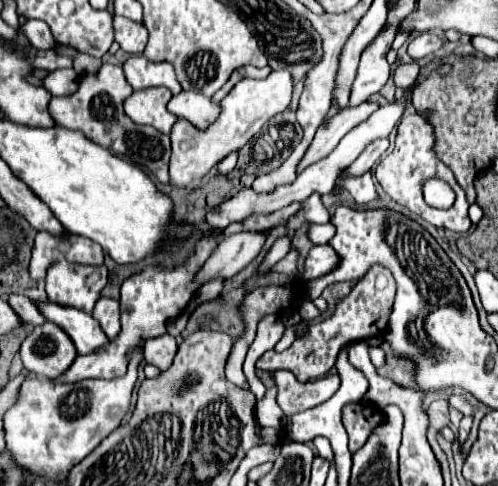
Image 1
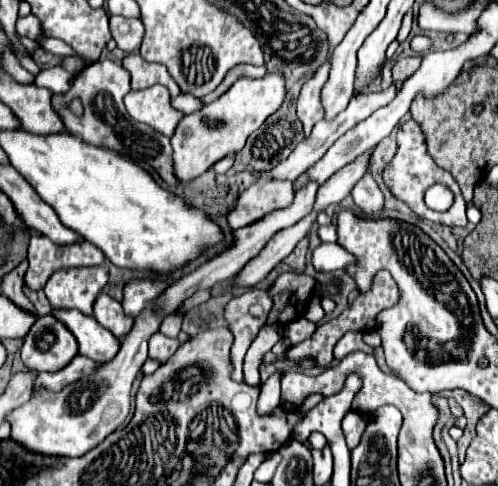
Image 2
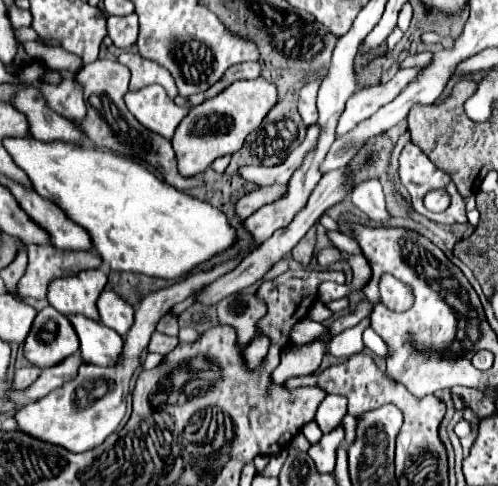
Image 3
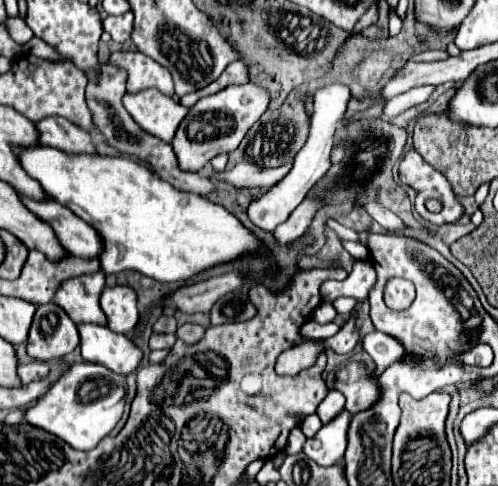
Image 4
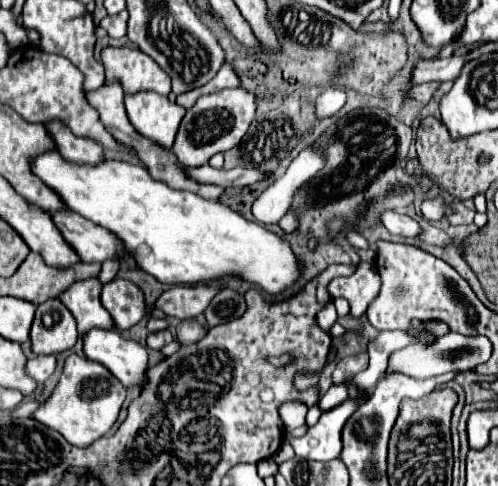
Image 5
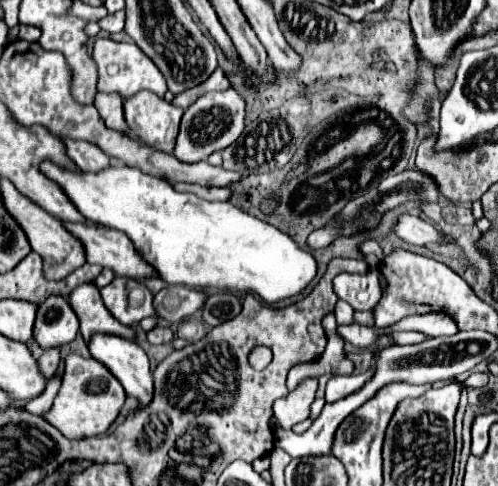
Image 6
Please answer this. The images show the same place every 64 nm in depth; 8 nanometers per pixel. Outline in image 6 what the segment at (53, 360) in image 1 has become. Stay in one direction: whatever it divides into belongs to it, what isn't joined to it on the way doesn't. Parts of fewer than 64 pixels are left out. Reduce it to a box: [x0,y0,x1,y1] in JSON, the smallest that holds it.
[34,296,78,348]

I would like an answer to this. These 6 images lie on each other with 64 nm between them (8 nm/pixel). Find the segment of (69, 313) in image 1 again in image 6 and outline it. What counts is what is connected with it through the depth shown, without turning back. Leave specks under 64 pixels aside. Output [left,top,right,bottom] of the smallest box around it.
[88,334,154,406]

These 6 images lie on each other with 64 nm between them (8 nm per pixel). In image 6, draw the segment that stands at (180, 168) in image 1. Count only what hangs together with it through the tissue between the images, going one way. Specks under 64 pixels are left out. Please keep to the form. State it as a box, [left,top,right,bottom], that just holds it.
[174,90,246,162]

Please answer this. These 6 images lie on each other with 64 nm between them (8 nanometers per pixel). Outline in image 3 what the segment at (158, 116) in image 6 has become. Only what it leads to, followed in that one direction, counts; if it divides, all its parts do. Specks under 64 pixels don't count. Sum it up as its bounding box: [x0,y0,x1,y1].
[124,84,188,140]

